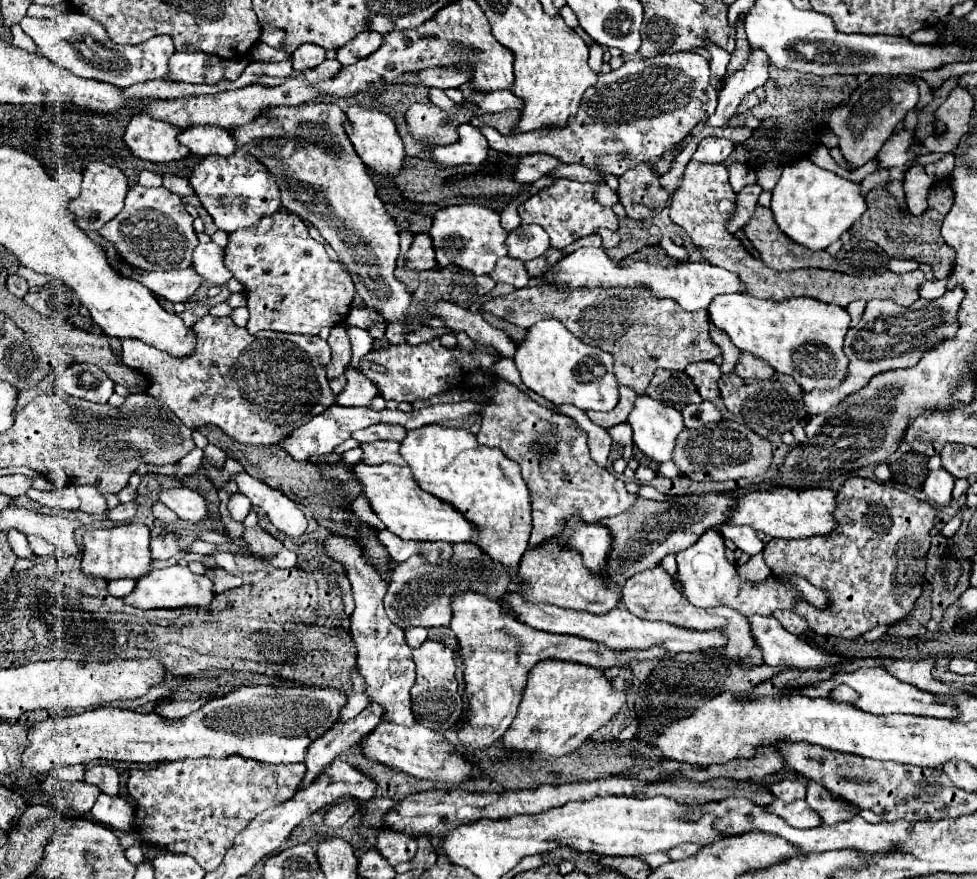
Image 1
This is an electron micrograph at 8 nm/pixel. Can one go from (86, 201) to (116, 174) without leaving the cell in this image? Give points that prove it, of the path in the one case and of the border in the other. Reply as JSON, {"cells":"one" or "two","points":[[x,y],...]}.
{"cells":"one","points":[[94,198],[100,191]]}

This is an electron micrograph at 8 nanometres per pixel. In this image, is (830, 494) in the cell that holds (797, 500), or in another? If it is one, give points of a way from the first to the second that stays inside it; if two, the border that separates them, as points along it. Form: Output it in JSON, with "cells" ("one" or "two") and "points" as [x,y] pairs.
{"cells":"one","points":[[797,502]]}

